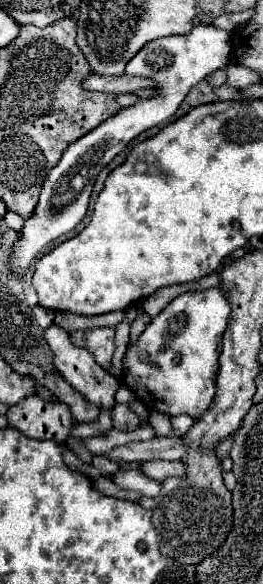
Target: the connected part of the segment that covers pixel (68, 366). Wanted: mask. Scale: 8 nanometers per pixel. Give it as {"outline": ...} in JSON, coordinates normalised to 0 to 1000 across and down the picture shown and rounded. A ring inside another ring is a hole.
{"outline":[[[194,557],[179,567],[171,567],[171,580],[179,580],[179,591],[194,594],[202,601],[202,625],[209,632],[232,639],[232,646],[270,656],[270,663],[285,663],[316,680],[331,680],[331,687],[346,690],[369,690],[376,697],[422,697],[430,693],[430,676],[452,663],[452,652],[414,642],[392,628],[376,628],[354,615],[354,608],[331,601],[331,598],[300,598],[285,594],[270,584],[262,584],[262,570],[240,567],[232,560],[217,557]]]}

